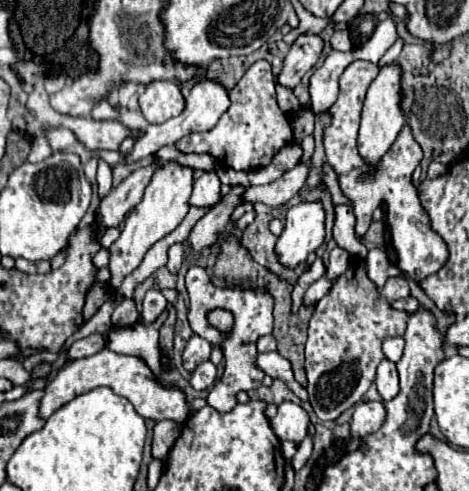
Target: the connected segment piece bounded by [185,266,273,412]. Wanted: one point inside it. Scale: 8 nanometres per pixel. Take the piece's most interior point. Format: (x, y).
(253, 309)

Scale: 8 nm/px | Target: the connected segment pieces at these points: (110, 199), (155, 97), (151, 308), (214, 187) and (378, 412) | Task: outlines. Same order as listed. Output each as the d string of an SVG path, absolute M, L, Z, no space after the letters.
M155 158L153 164L133 170L117 188L113 188L103 202L99 204L99 216L101 216L101 226L103 230L107 226L119 226L121 220L125 218L125 214L137 206L137 202L141 200L141 194L145 192L145 186L149 184L149 178L153 178L153 170L157 170L157 166L161 166L161 160Z
M171 80L151 82L139 96L139 108L149 124L161 124L179 116L185 108L179 84Z
M149 290L143 300L143 312L141 312L143 324L151 324L163 312L165 306L167 306L167 300L163 298L163 294L157 290Z
M203 172L195 184L193 184L193 194L191 194L191 204L193 206L215 206L221 200L219 194L221 182L215 172Z
M361 402L355 406L351 420L351 436L353 444L359 444L363 436L375 432L385 422L385 406L383 402Z

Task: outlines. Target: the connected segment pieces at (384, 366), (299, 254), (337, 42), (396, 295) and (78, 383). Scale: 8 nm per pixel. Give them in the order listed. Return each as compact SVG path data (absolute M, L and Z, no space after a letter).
M383 360L379 364L375 384L377 384L377 390L383 398L383 402L389 402L391 398L395 398L399 394L399 376L397 376L397 368L393 362Z
M309 200L309 202L301 202L293 208L289 208L287 212L287 220L285 220L285 230L277 240L275 252L279 254L279 262L293 268L301 262L305 262L309 252L315 252L325 240L325 210L323 204L319 200Z
M337 30L330 39L330 44L335 50L351 50L353 42L349 36L349 30Z
M389 278L383 286L383 292L381 292L389 302L391 300L399 300L399 298L407 298L409 296L409 286L403 278Z
M103 348L101 352L81 358L81 360L73 360L69 362L65 368L59 370L59 374L45 386L45 398L41 400L41 416L49 418L53 412L57 412L61 406L65 406L67 402L71 402L75 396L85 394L97 386L107 386L111 388L115 394L125 396L135 410L149 420L173 420L183 423L189 416L189 402L185 398L185 392L177 386L163 386L163 382L159 382L159 378L153 376L151 368L137 356L123 356L117 352L111 352L107 348Z

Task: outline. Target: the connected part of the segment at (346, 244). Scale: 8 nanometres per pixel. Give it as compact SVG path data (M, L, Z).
M335 206L333 238L341 248L345 248L351 254L351 258L363 260L367 256L365 244L355 236L355 214L349 206Z

